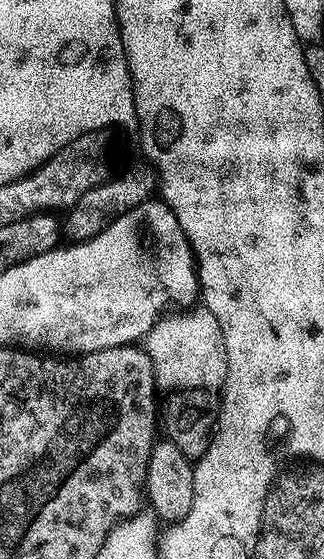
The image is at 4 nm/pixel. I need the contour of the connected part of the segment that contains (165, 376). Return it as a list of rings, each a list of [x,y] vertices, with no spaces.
[[[203,307],[193,311],[183,312],[181,315],[166,315],[157,321],[148,336],[143,338],[143,348],[148,350],[152,359],[156,375],[156,384],[161,390],[175,391],[177,389],[207,389],[216,391],[221,388],[226,379],[228,363],[226,347],[222,339],[222,327],[218,327],[218,319]]]

